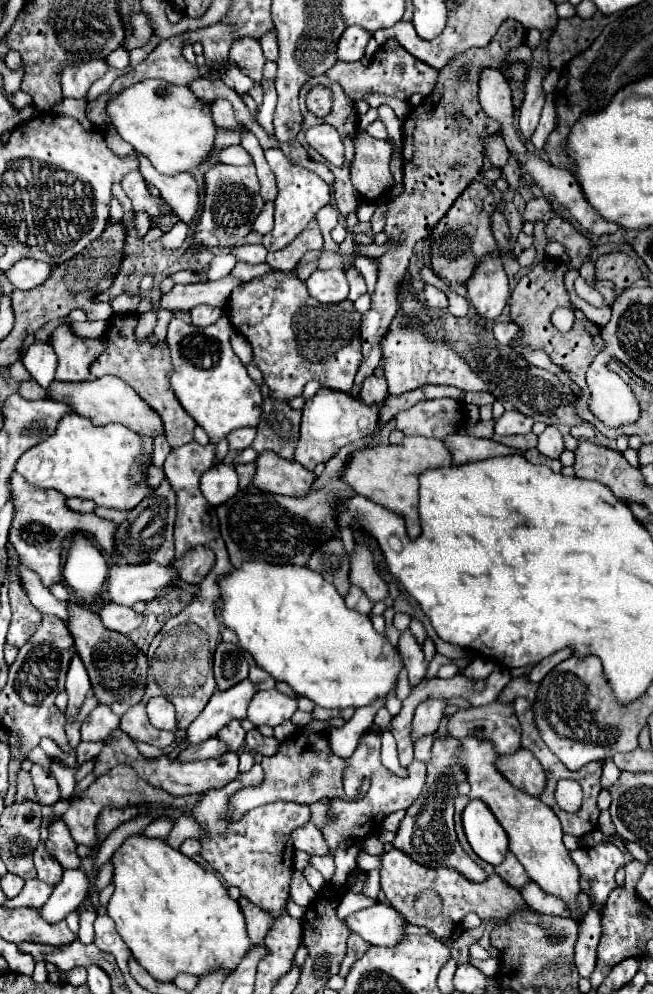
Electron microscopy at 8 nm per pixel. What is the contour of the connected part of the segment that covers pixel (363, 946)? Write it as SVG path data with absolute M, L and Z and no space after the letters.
M350 934L350 938L348 938L348 950L346 950L346 956L344 956L342 966L340 966L340 976L342 976L342 978L346 978L350 966L368 950L368 946L370 946L370 944L368 944L366 940L362 940L362 938L356 936L356 934Z

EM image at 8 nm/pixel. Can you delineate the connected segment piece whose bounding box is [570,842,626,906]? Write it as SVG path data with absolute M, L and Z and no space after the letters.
M600 842L596 846L580 846L572 854L580 868L580 886L592 896L594 904L604 906L610 890L616 888L614 874L626 864L624 852L614 842Z

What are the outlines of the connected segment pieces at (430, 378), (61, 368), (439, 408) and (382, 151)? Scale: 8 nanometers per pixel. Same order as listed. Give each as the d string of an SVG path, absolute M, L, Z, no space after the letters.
M398 316L392 320L392 326L386 338L382 340L382 350L384 350L382 368L388 382L388 390L392 394L404 394L408 390L414 390L426 384L450 384L450 386L458 386L462 390L474 390L474 392L488 390L486 382L478 374L474 374L470 366L460 356L456 356L456 352L450 346L436 346L428 342L416 326L408 326Z
M66 322L54 328L50 334L52 348L58 356L56 380L62 382L82 382L90 376L90 366L100 352L104 352L104 336L80 338Z
M452 398L422 400L410 410L398 412L396 426L406 434L420 434L426 438L444 440L446 434L460 430L462 426L462 408L460 402Z
M358 132L354 140L356 156L352 160L350 176L358 192L388 192L394 186L390 172L392 144L376 140L366 132Z

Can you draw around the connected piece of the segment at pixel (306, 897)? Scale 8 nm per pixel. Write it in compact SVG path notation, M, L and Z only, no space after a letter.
M294 870L292 872L292 882L290 882L290 896L288 898L307 907L314 900L314 896L316 896L316 892L310 888L310 884L304 878L304 874L300 870Z

